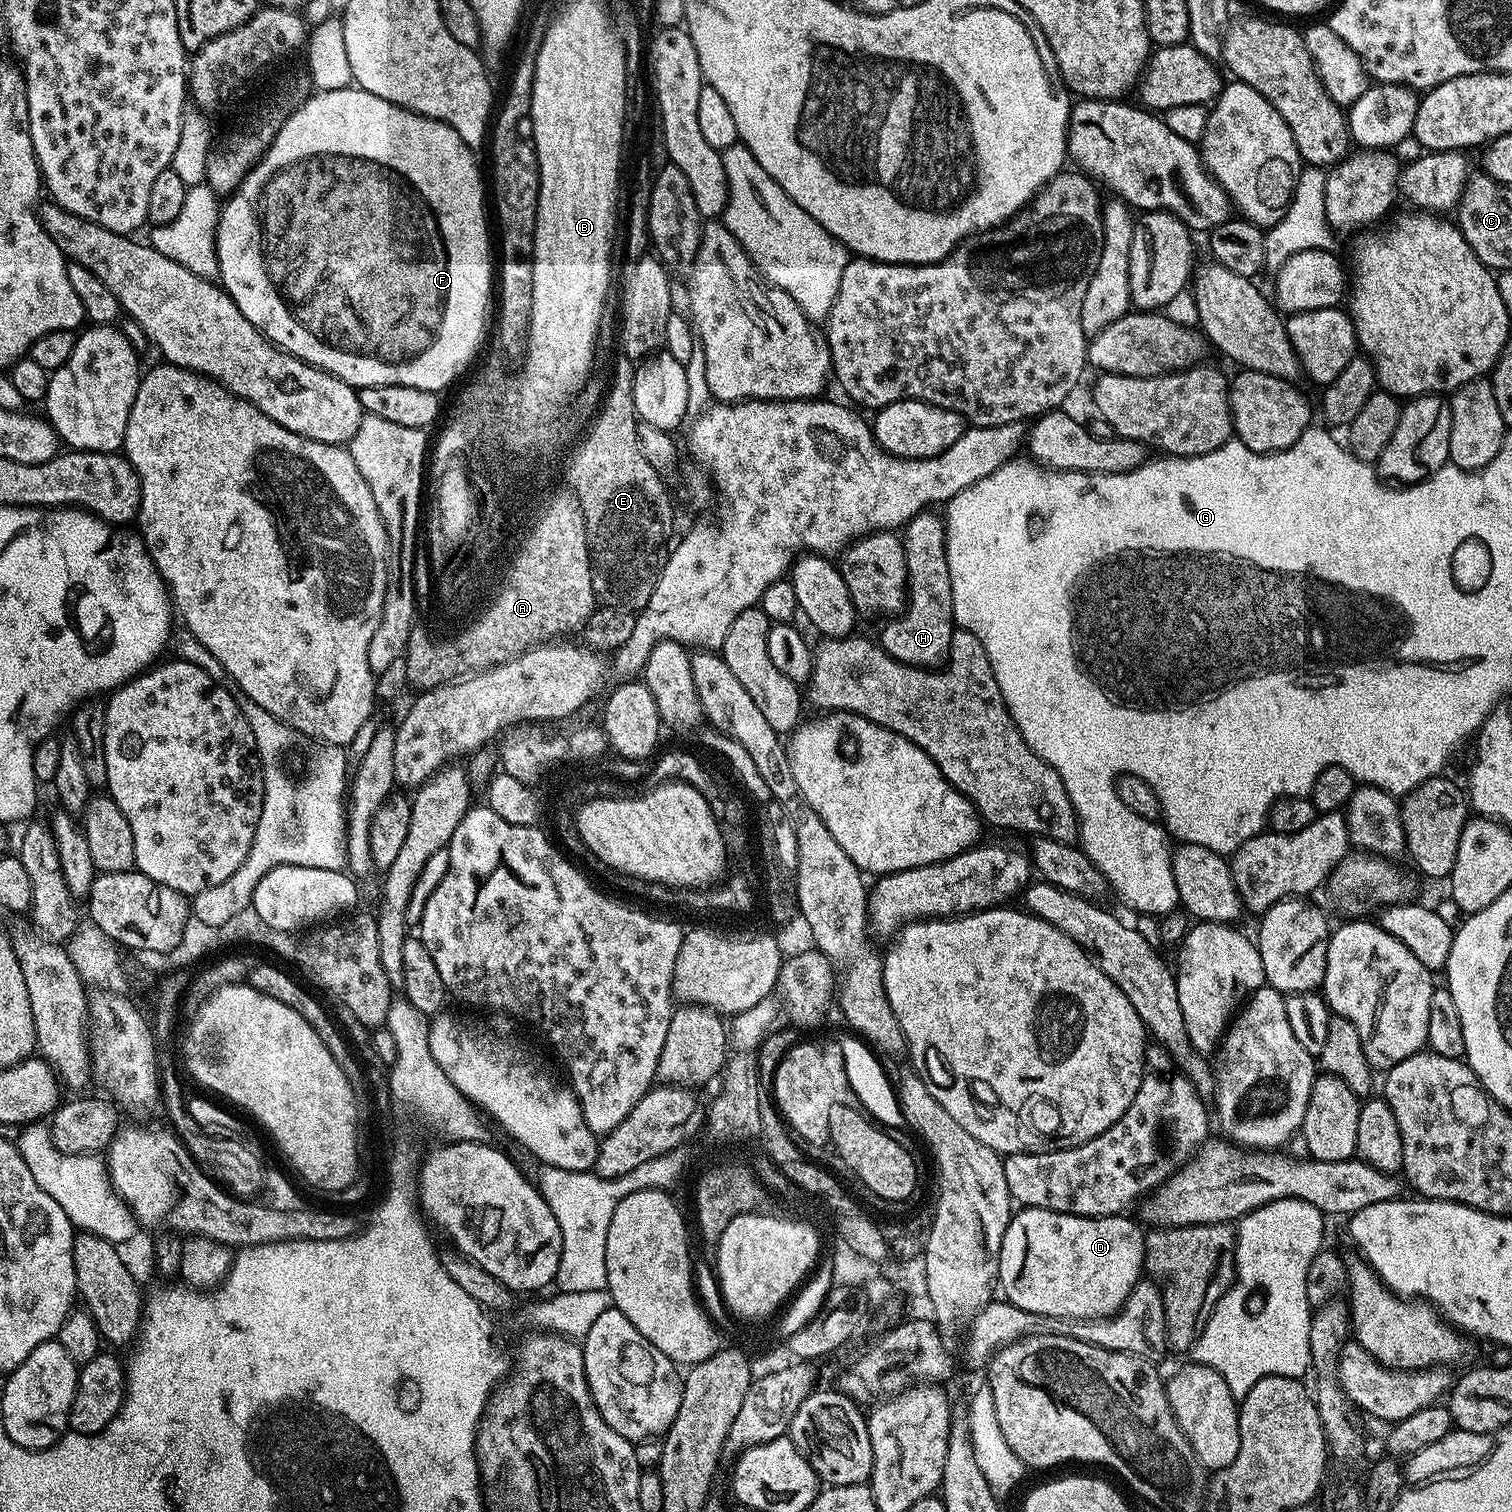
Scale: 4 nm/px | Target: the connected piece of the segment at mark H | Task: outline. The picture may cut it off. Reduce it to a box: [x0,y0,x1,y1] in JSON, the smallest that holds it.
[878,510,954,670]

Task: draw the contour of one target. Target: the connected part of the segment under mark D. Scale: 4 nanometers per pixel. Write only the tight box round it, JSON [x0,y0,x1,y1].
[998,1206,1146,1322]

